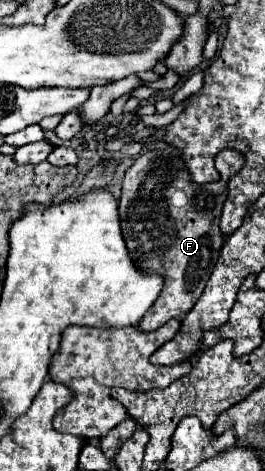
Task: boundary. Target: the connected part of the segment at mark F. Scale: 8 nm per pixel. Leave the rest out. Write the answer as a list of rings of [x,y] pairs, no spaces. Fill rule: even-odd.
[[[148,150],[126,170],[122,196],[118,204],[120,228],[136,268],[164,276],[164,288],[146,316],[138,322],[138,330],[152,332],[176,318],[182,320],[202,296],[212,268],[224,246],[218,228],[222,206],[228,194],[226,182],[214,182],[208,192],[190,180],[186,164],[176,156],[160,150]],[[178,198],[184,198],[178,202]]]

